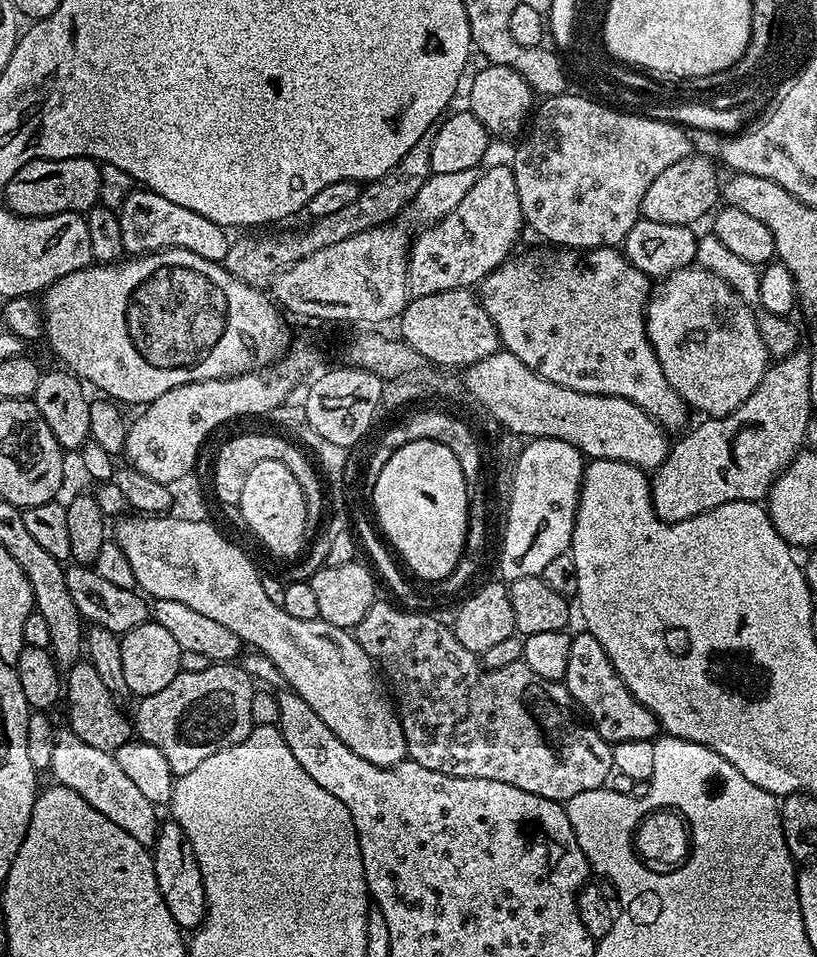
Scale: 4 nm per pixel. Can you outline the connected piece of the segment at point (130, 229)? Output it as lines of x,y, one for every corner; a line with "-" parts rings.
133,187
132,193
122,202
118,215
122,226
122,246
129,257
181,248
201,258
222,262
228,253
230,236
221,224
202,218
202,214
194,214
194,210
186,210
186,206
178,206
170,202
170,198
162,198
162,194
154,194
149,188

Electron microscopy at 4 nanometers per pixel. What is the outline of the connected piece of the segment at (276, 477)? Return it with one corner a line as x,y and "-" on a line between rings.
258,462
245,471
238,511
245,526
274,555
301,555
300,547
306,539
306,498
302,494
302,486
298,486
298,478
294,478
282,462

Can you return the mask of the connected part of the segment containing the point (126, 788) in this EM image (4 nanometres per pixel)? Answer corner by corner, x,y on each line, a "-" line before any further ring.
62,728
56,734
49,771
61,787
72,789
74,794
86,798
86,802
90,802
98,814
110,818
114,826
122,826
130,838
138,838
138,842
145,846
155,845
161,826
161,821
156,820
157,805
152,804
150,798
138,790
138,786
134,786
134,781
118,766
113,753
86,746
86,742
82,742
71,729

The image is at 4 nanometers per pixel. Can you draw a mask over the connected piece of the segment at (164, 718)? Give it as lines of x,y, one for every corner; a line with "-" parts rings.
213,662
206,670
190,674
181,672
165,686
158,690
158,694
150,694
139,701
134,716
134,732
139,739
146,741
150,746
158,746
170,762
173,777
190,774
194,766
206,762
210,754
218,754
218,750
226,750
238,742
245,740
253,730
250,702
254,691
254,680
236,662

